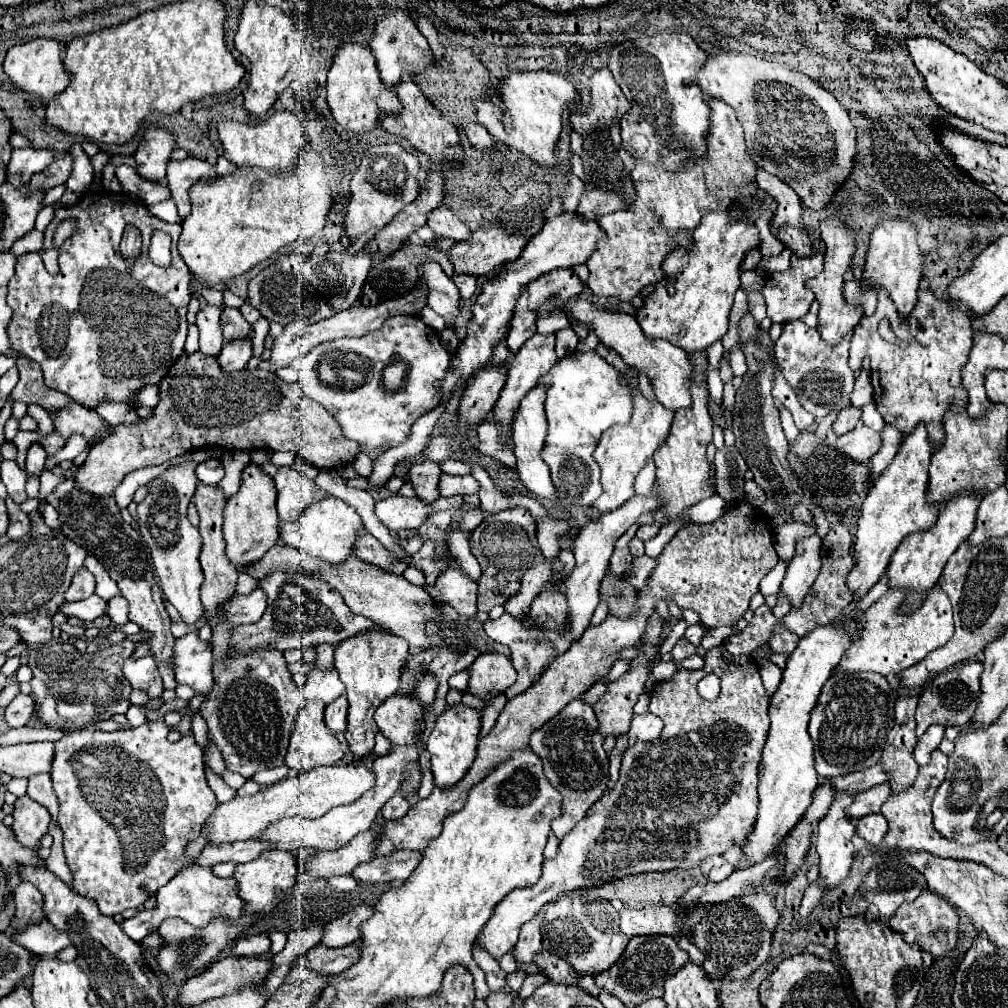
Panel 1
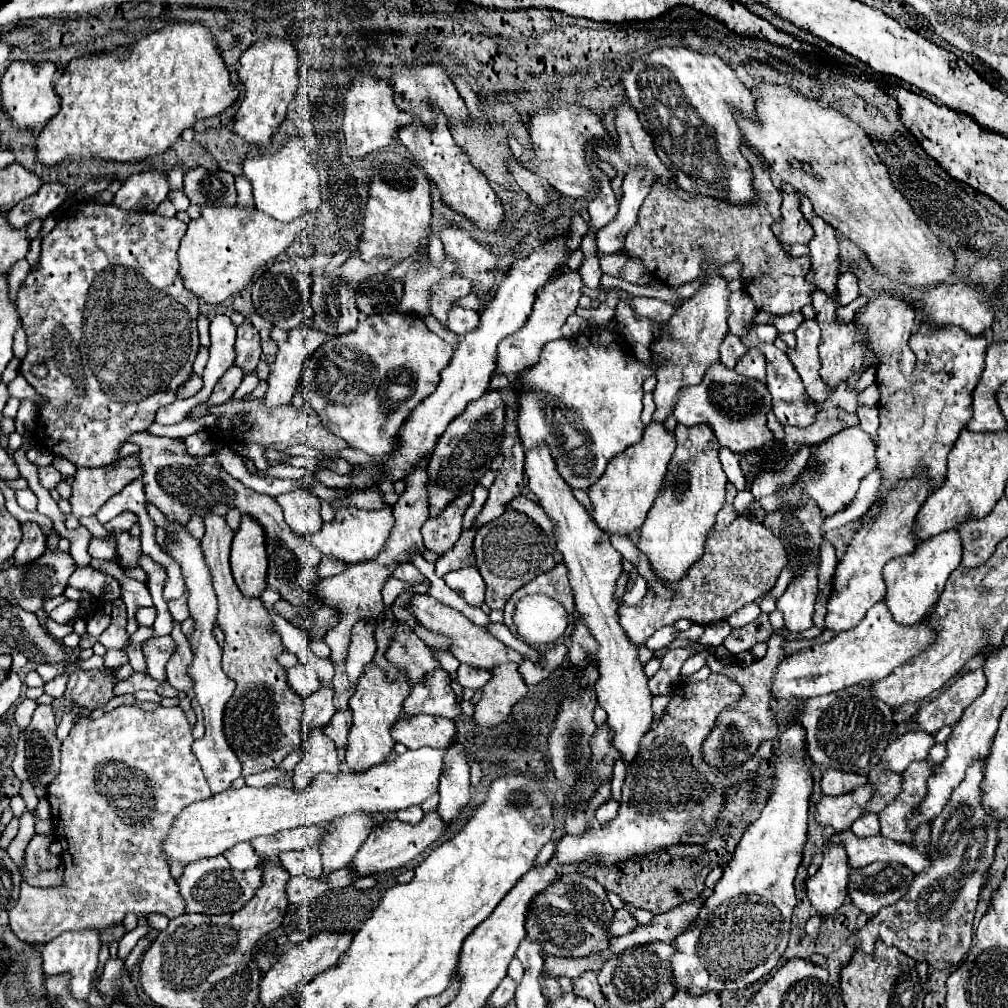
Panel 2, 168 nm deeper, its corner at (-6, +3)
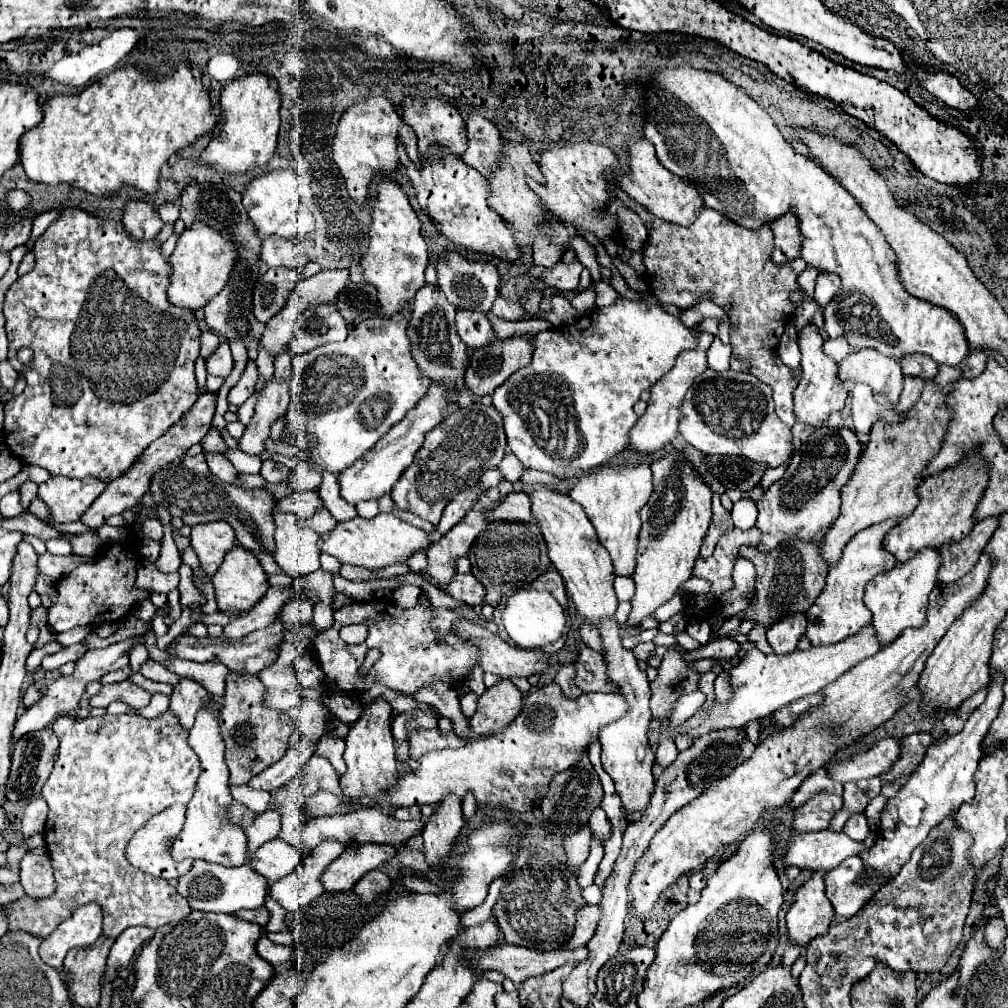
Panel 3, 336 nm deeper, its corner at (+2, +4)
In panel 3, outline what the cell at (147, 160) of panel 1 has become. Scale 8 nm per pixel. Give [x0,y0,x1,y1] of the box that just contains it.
[123,199,163,239]

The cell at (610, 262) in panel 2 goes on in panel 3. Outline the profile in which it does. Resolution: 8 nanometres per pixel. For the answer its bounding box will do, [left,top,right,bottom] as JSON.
[643,207,807,427]

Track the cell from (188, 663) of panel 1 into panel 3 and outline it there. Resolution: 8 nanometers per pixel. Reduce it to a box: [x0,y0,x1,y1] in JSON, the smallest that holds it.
[171,697,247,867]

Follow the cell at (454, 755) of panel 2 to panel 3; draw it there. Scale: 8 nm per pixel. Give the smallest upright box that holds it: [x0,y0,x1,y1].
[421,793,465,867]

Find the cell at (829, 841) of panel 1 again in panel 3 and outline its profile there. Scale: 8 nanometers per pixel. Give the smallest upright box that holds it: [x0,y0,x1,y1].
[787,871,833,945]

